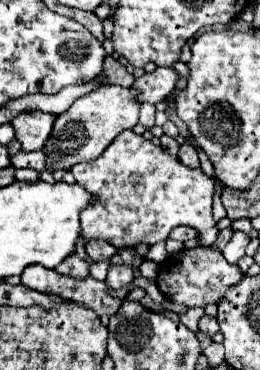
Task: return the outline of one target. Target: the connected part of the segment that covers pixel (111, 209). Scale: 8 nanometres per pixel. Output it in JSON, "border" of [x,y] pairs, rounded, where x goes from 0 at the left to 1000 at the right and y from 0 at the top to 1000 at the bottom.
{"border":[[[473,354],[450,365],[450,376],[404,403],[373,435],[312,441],[273,457],[296,495],[350,527],[365,527],[365,549],[312,565],[312,641],[319,646],[396,646],[427,657],[435,668],[519,668],[527,657],[596,662],[612,651],[635,651],[681,608],[735,608],[758,619],[773,662],[804,668],[827,657],[842,632],[835,603],[819,597],[812,559],[819,559],[819,522],[827,522],[827,489],[819,478],[788,473],[773,457],[735,457],[696,446],[681,424],[658,424],[619,397],[565,381],[550,365],[527,365],[512,354]]]}

